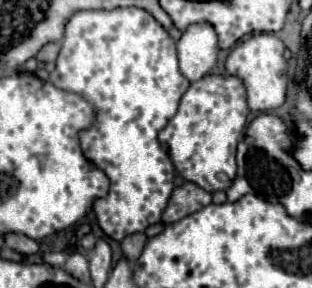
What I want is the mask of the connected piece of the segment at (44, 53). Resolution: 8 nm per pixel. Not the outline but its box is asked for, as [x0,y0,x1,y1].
[36,43,60,63]

